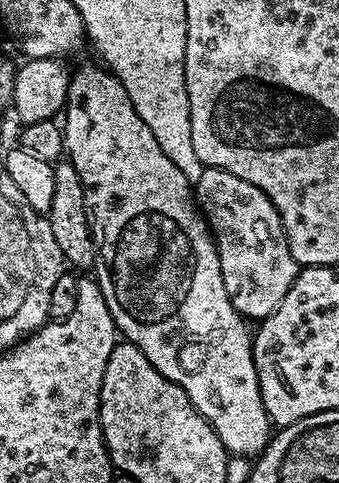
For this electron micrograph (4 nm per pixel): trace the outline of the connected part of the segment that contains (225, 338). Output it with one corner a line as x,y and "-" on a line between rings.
83,65
79,70
76,68
72,72
67,92
65,116
62,118
64,121
61,121
66,156
77,171
85,191
87,222
91,228
91,237
95,241
94,280
99,282
101,295
105,295
105,303
113,315
116,330
122,336
124,333
127,336
124,338
130,344
136,345
145,355
145,359
149,359
149,363
153,363
153,367
157,367
157,371
161,371
161,375
165,375
165,379
177,383
177,387
181,387
187,392
187,398
191,400
196,411
213,427
213,431
227,448
228,454
239,459
254,459
270,443
273,426
265,411
265,403
261,399
261,387
257,379
255,360
251,350
252,330
250,328
247,330
248,322
235,310
233,303
229,303
229,295
225,291
225,279
221,279
219,253
215,250
211,230
207,228
206,220
199,206
195,204
192,182
188,181
185,175
181,175
181,171
177,171
177,167
173,167
169,155
165,155
165,151
161,151
161,147
157,147
157,139
153,139
153,131
149,131
149,127
145,127
145,119
141,119
141,115
137,115
123,82
118,81
114,73
96,65

